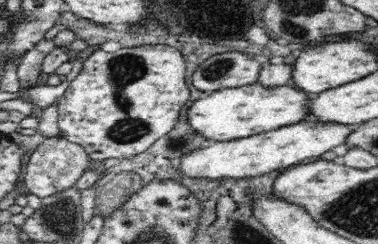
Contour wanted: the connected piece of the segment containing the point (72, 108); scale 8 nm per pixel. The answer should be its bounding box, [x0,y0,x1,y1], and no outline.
[57,45,188,164]

